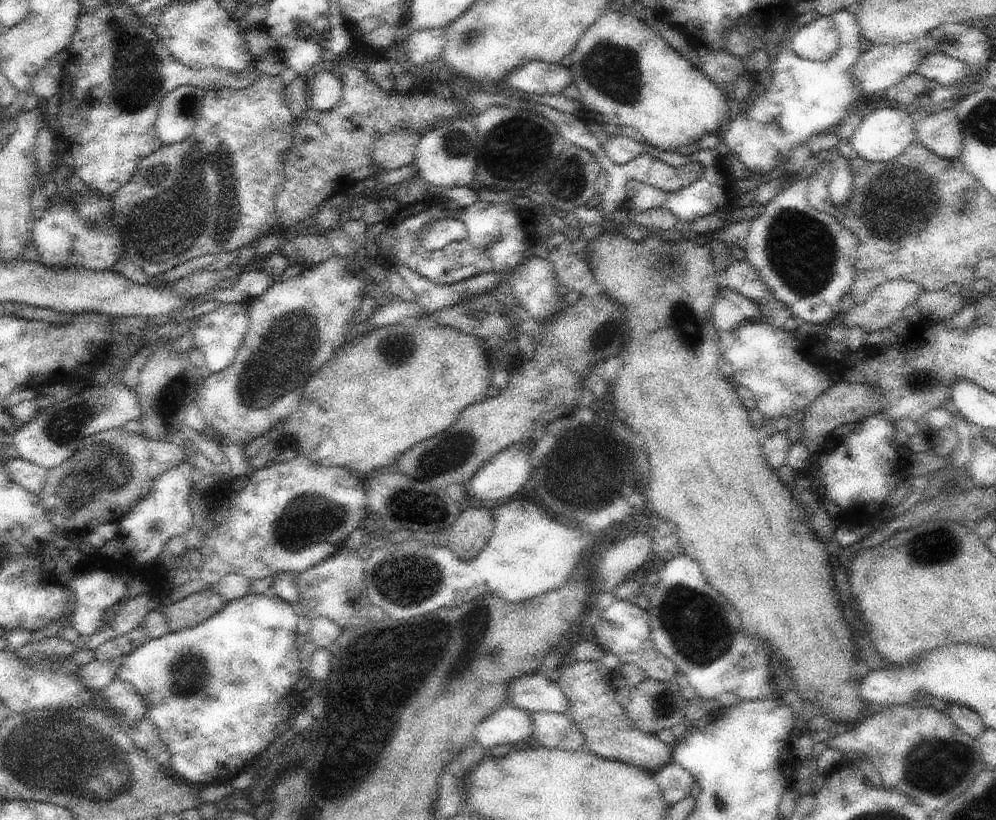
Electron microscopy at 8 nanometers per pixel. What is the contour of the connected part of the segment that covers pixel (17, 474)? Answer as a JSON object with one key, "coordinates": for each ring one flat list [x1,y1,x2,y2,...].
{"coordinates":[[22,457,10,459,6,464,6,470,16,484,20,484,22,488,30,490,35,495,42,494,50,474,50,469,38,466]]}

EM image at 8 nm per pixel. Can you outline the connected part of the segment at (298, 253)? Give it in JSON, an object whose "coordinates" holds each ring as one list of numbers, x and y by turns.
{"coordinates":[[306,234,294,237,281,246,282,254,290,260,290,266,300,264,319,265,327,261,337,252,328,242,328,238,320,234]]}

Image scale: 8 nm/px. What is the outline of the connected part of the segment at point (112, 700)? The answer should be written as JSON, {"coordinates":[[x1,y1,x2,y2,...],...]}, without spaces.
{"coordinates":[[115,678,102,690,102,696,122,726,134,726,144,718,145,702,134,684]]}

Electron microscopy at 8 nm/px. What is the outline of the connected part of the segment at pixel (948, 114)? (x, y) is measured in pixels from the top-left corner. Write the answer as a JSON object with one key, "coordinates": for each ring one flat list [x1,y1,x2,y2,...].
{"coordinates":[[926,110,915,116,916,134,930,152,946,160,958,160,965,147,962,124,954,110]]}

